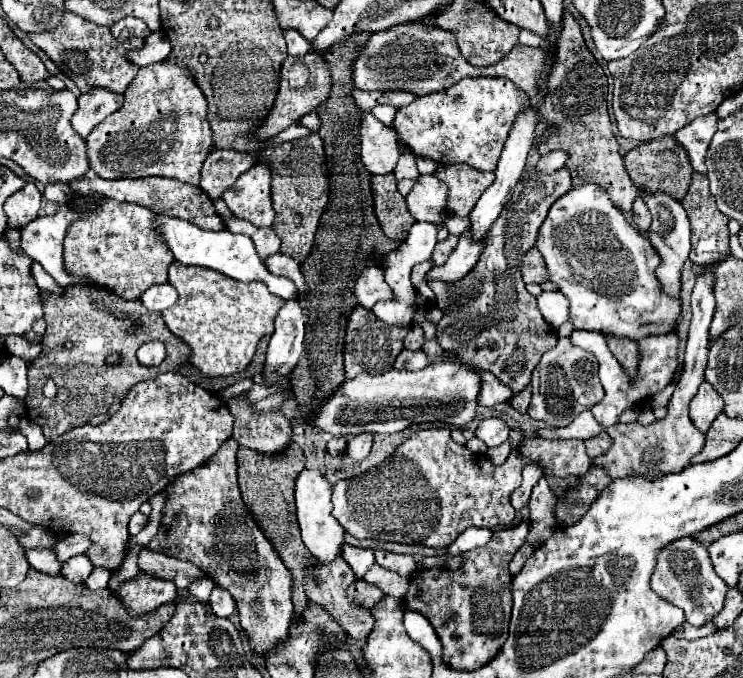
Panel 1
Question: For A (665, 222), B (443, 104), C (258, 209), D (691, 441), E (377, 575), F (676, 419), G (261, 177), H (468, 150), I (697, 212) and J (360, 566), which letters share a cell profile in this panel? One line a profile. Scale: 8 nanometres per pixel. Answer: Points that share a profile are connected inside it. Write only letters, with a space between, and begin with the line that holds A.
A
B H
C G
D F
E
I
J

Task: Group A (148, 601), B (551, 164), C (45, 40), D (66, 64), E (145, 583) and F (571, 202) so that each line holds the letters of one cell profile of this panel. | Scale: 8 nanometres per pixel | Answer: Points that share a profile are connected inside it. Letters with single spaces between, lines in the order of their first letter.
A E
B
C D
F

